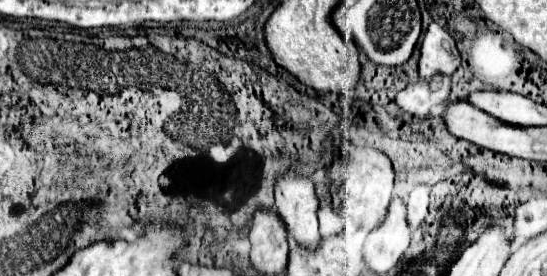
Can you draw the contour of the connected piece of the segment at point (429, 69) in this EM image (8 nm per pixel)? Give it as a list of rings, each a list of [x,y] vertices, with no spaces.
[[[431,23],[421,41],[419,75],[421,77],[431,77],[435,73],[453,75],[459,63],[461,63],[461,57],[457,53],[453,37],[437,23]]]

